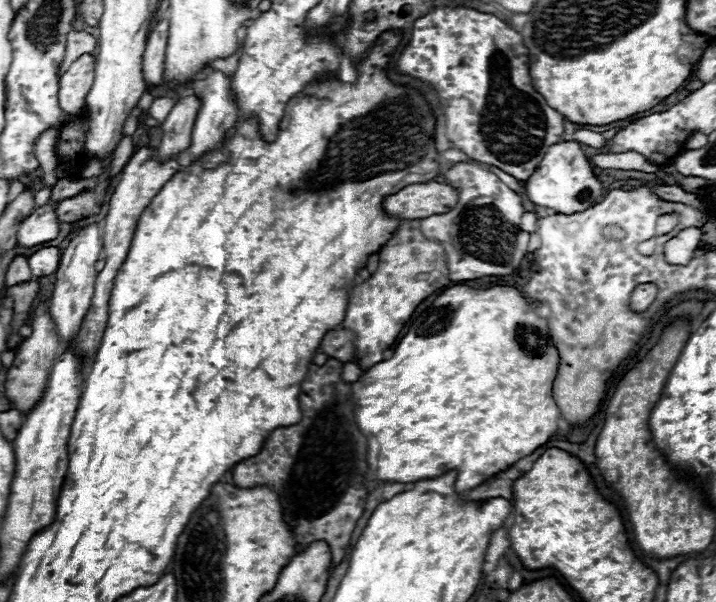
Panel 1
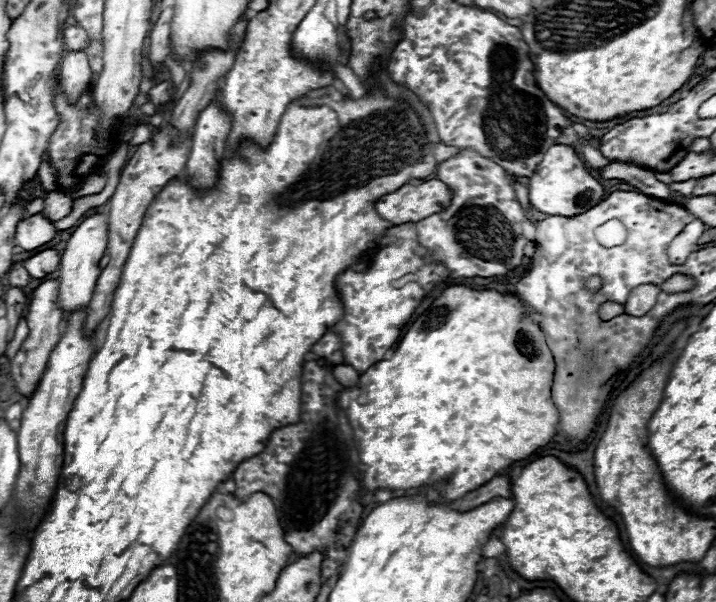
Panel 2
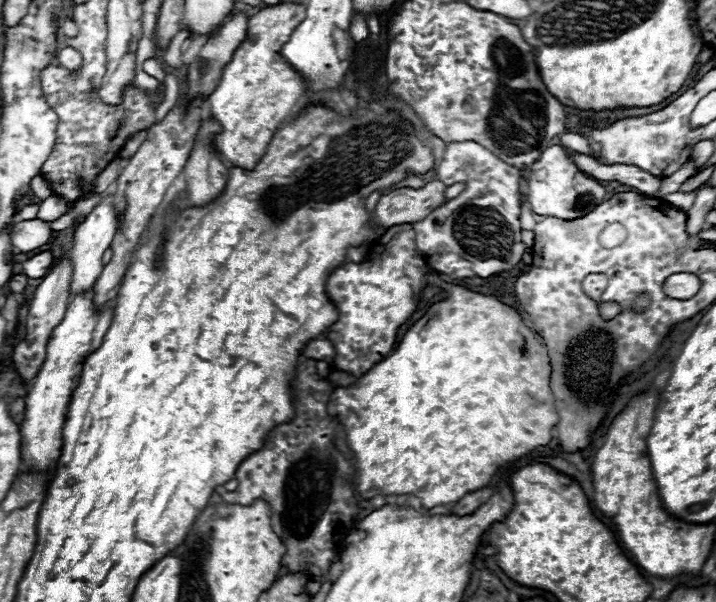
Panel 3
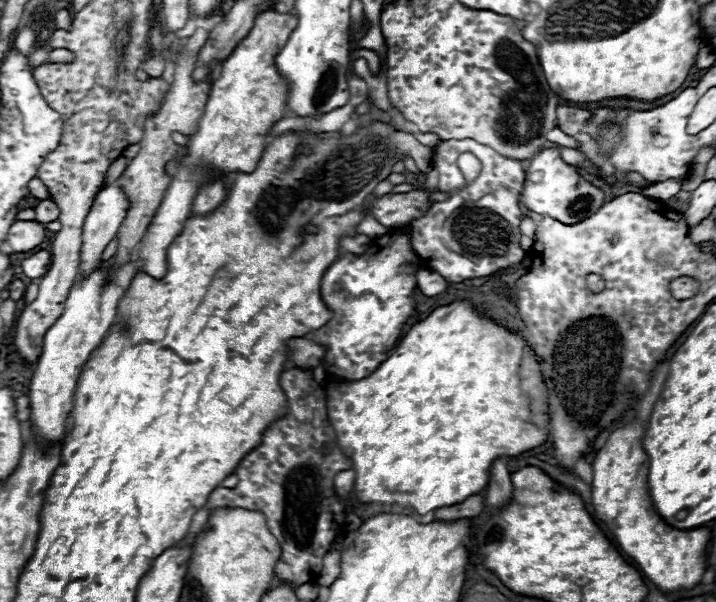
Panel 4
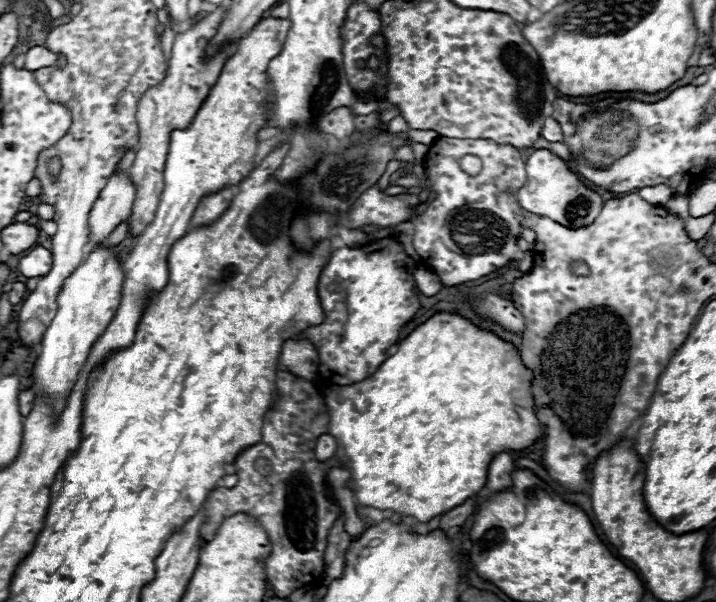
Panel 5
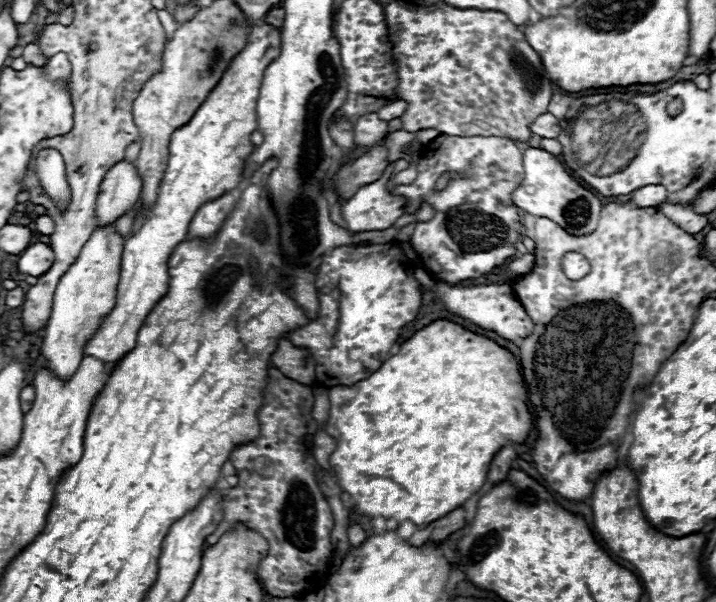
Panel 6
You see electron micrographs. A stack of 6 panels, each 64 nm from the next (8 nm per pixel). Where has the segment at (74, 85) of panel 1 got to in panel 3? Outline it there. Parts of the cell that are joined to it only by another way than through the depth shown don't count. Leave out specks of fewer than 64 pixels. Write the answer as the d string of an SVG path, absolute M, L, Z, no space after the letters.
M62 48L62 50L56 54L56 58L58 58L58 64L62 64L64 68L72 68L72 70L82 64L82 56L80 56L80 52L76 52L74 48Z

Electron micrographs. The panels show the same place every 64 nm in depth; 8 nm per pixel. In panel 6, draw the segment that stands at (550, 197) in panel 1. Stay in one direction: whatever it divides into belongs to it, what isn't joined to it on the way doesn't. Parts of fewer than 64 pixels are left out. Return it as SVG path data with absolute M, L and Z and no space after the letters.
M526 148L522 154L522 166L524 166L524 180L512 192L512 202L516 208L532 216L550 218L570 236L586 236L596 230L602 202L590 190L582 188L550 152L540 148Z

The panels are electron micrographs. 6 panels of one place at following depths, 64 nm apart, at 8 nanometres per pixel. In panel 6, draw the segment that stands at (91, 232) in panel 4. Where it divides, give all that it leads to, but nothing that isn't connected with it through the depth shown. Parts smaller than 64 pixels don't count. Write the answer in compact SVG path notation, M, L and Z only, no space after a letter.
M120 160L104 176L96 200L98 224L108 224L134 208L142 192L142 178L134 162Z

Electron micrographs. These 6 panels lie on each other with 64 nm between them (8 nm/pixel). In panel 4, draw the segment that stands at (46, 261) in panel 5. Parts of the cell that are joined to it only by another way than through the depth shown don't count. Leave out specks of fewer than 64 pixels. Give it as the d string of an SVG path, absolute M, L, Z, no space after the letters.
M38 250L38 252L34 252L30 258L24 258L20 266L22 266L22 272L24 272L28 278L42 278L42 276L48 272L50 262L52 262L50 252Z

